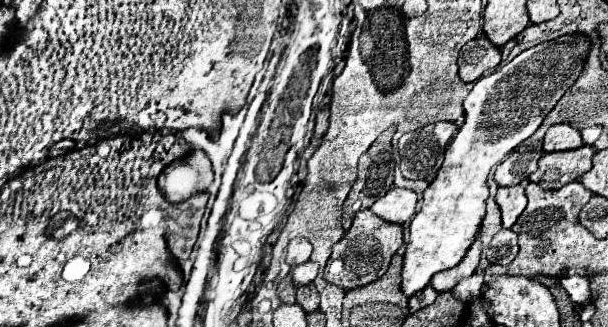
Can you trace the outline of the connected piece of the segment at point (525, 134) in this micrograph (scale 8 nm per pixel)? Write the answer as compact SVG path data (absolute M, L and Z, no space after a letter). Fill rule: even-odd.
M585 33L561 35L525 49L509 63L499 65L493 73L475 81L475 87L463 101L465 123L449 141L445 161L423 193L423 211L409 225L411 237L403 255L401 273L401 289L407 297L429 285L435 273L451 269L461 261L485 217L489 171L539 129L547 113L581 75L589 51L591 41ZM569 37L583 37L583 53L575 53L577 57L573 61L569 61Z

